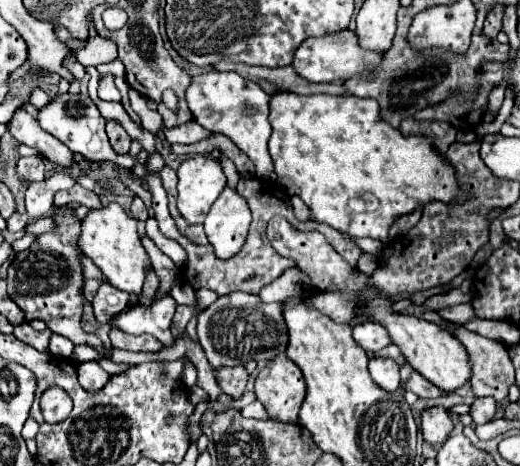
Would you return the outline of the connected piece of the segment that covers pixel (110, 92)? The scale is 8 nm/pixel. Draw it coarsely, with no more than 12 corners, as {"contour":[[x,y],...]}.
{"contour":[[111,73],[101,75],[99,99],[121,101]]}

